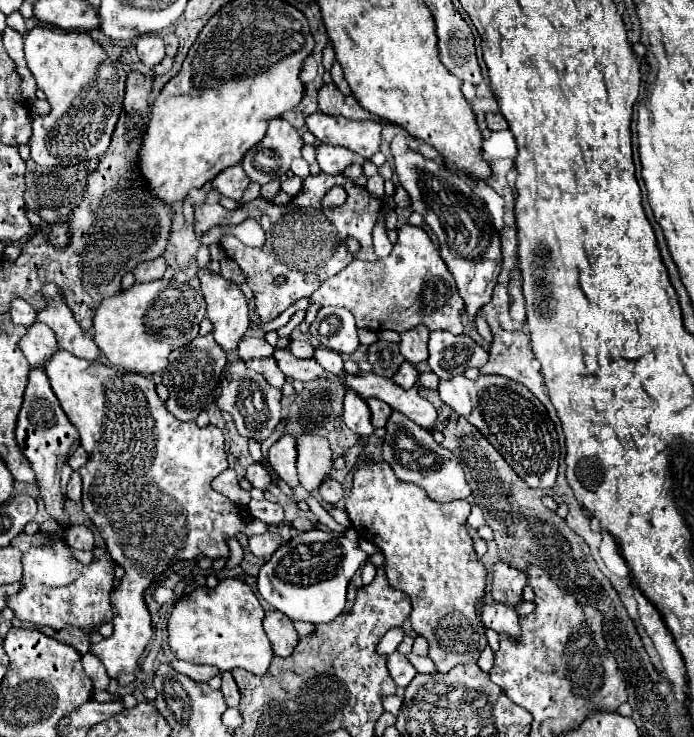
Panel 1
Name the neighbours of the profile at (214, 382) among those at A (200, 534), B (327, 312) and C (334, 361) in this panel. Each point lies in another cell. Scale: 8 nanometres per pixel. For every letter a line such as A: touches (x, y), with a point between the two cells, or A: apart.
A: touches (174, 415)
B: apart
C: apart

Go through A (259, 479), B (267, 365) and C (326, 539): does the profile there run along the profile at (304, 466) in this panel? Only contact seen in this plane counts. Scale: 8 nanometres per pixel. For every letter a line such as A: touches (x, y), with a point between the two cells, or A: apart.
A: apart
B: apart
C: apart

